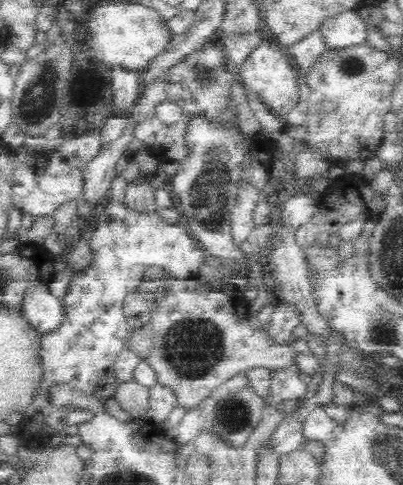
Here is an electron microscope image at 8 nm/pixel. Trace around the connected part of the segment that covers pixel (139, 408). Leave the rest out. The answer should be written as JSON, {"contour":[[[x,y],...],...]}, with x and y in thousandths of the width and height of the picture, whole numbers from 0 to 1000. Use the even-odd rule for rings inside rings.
{"contour":[[[328,781],[298,790],[288,800],[283,823],[303,845],[333,860],[362,860],[372,841],[372,804]]]}

